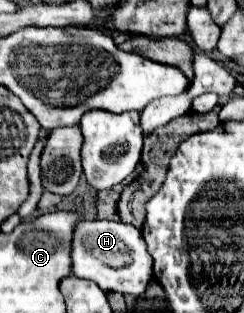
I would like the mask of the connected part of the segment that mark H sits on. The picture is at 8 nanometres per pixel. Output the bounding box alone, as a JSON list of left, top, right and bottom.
[71,221,153,297]

